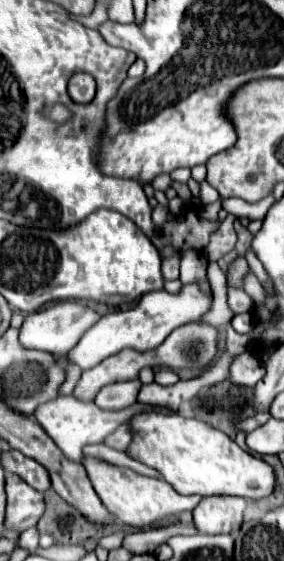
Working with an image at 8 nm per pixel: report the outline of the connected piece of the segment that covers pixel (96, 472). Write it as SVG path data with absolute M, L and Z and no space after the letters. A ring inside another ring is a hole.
M84 458L84 468L88 472L88 478L90 478L96 494L104 502L104 506L108 506L108 510L120 522L130 524L132 528L152 528L152 526L166 524L164 520L168 520L170 516L180 516L186 510L194 510L198 506L198 502L202 500L200 496L182 496L182 494L178 494L162 478L146 478L146 476L140 476L140 474L132 472L130 468L112 466L112 464L104 462L104 460Z

